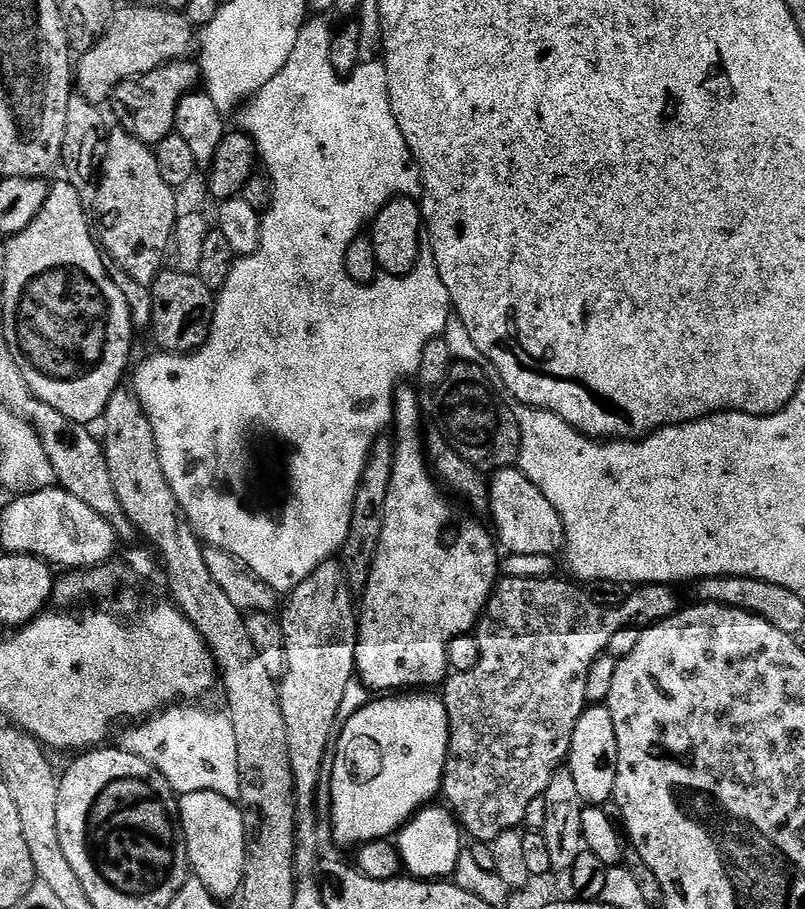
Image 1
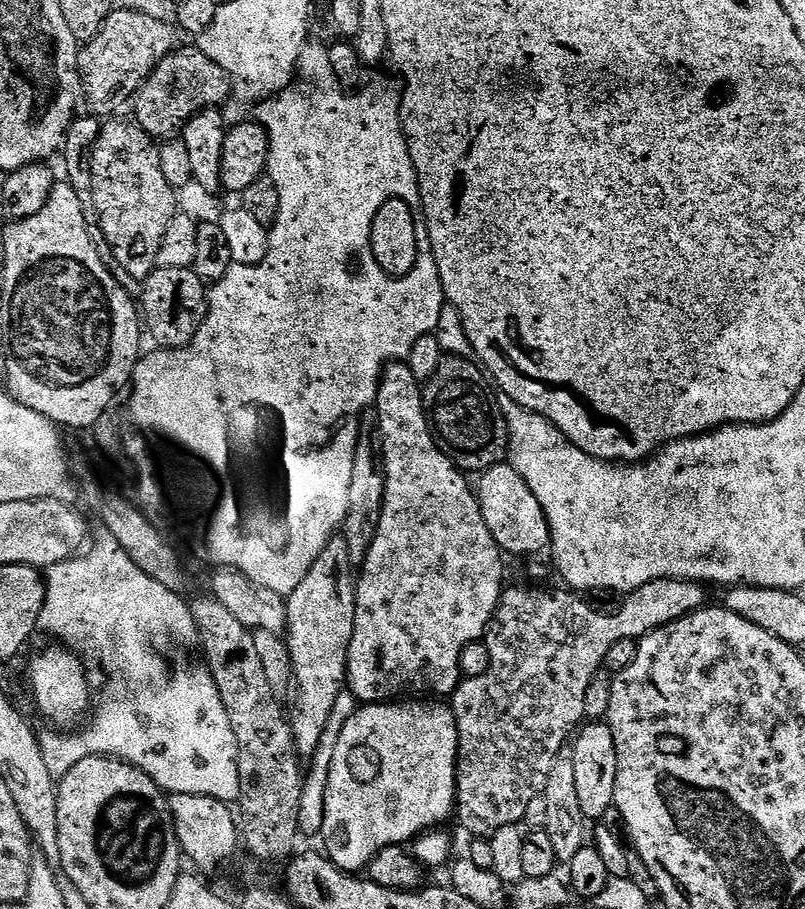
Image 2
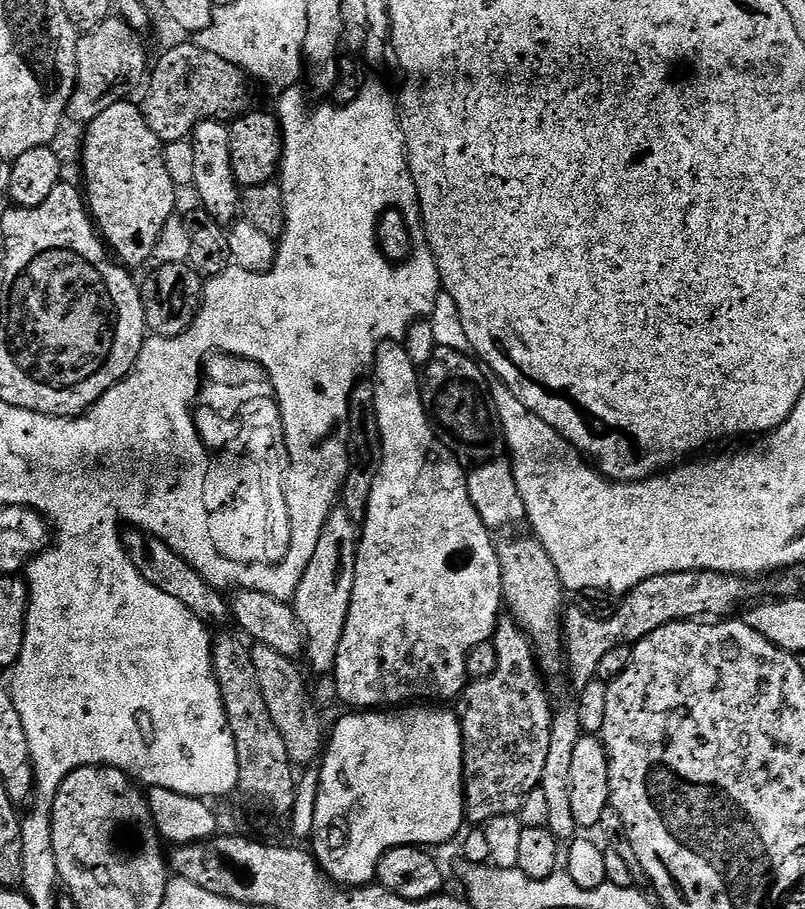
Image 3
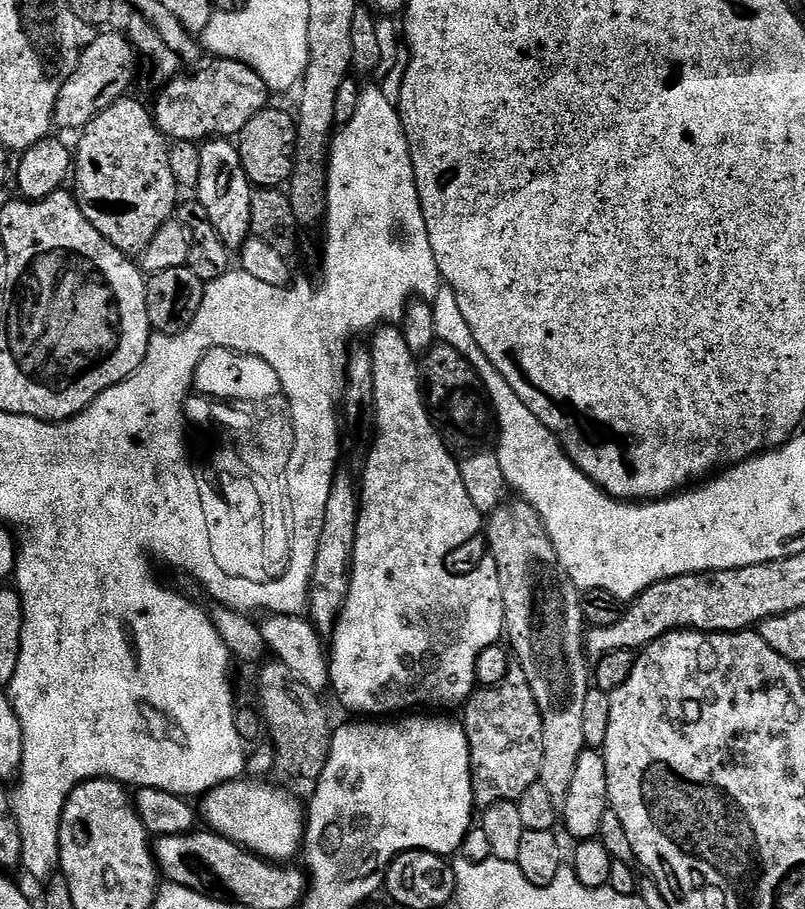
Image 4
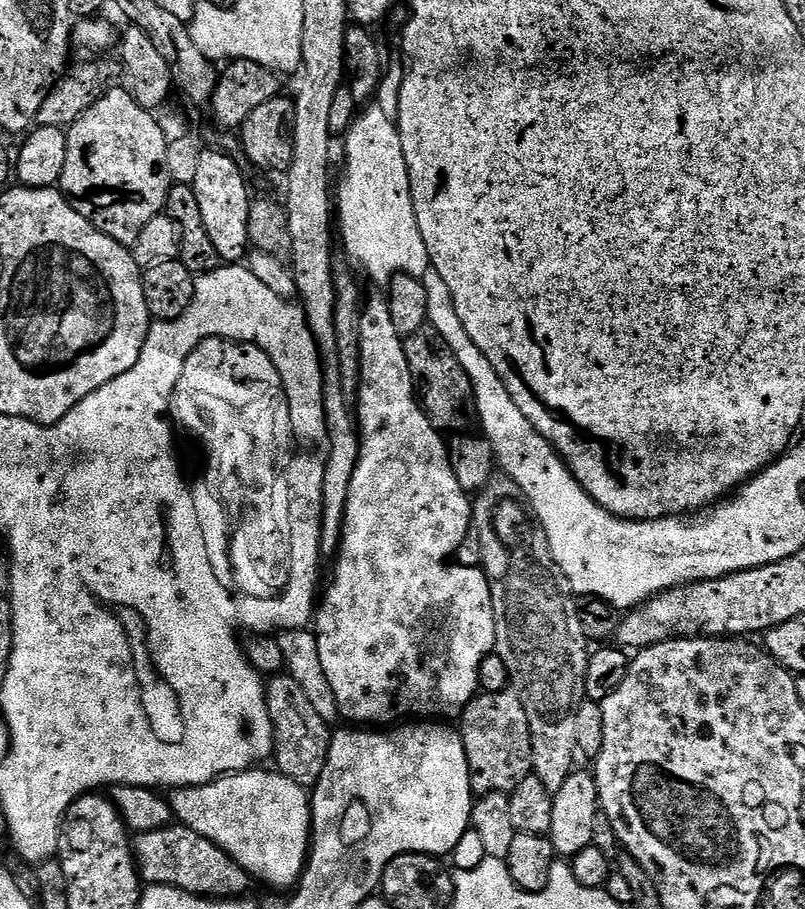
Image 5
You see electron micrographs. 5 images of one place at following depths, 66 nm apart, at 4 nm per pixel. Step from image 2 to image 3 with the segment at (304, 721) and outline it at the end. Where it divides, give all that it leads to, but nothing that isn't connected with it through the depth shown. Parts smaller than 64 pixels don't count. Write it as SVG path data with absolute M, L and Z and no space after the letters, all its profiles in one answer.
M343 506L333 508L322 528L322 538L318 538L318 547L314 549L314 558L310 558L310 566L306 566L306 574L302 574L302 582L298 582L298 590L294 594L294 611L304 627L306 637L306 657L316 672L331 673L336 667L336 659L340 653L342 634L346 630L350 602L354 594L354 570L356 569L356 545L360 542L361 529L358 520L351 516Z

